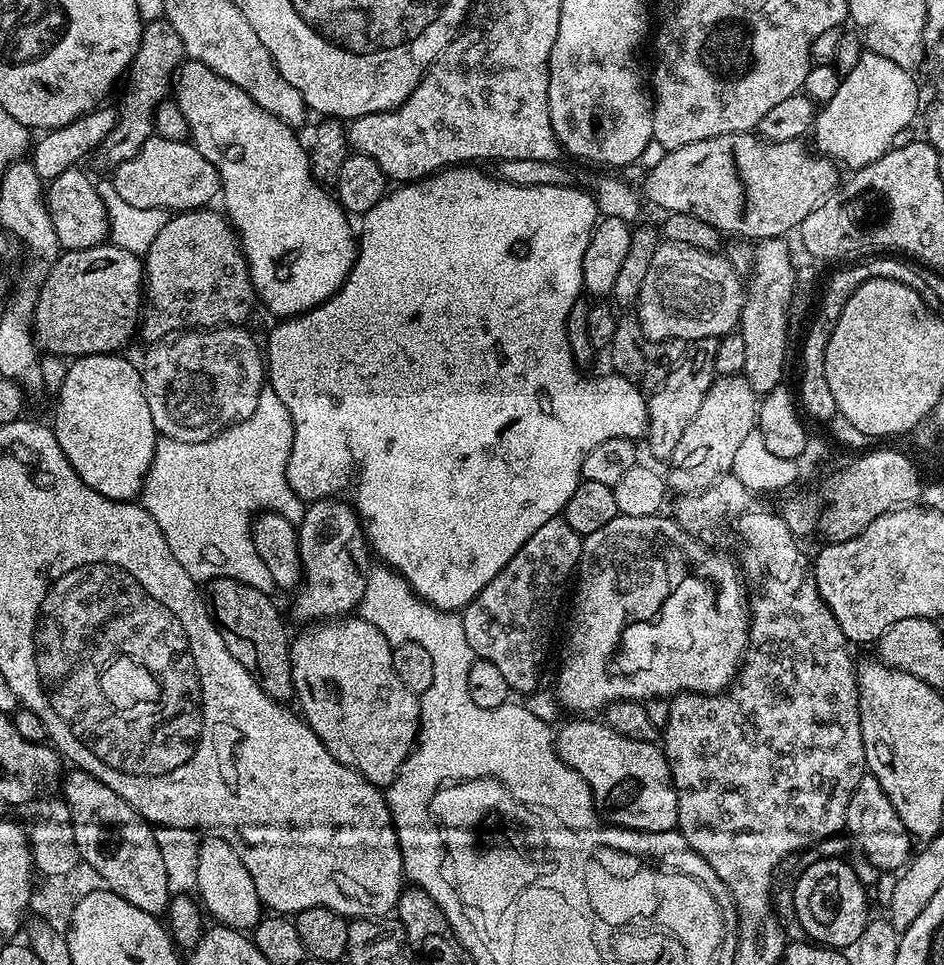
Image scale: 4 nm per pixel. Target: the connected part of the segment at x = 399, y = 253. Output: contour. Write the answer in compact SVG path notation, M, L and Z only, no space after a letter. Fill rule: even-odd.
M453 166L443 169L439 174L433 174L423 180L415 182L404 182L399 186L393 187L374 206L370 211L363 213L362 220L364 225L358 228L358 251L356 261L352 263L352 269L348 275L348 281L334 293L329 300L322 302L316 308L311 308L309 312L303 312L301 316L289 316L281 319L280 324L268 336L268 348L266 344L266 380L282 398L286 410L290 410L290 418L294 426L294 442L290 450L288 459L288 481L294 490L294 494L299 496L301 501L311 502L313 500L326 500L329 498L340 498L345 494L344 488L348 491L347 499L351 501L356 509L356 515L364 523L364 534L368 537L368 542L373 553L381 556L383 563L389 568L396 569L403 576L405 582L410 585L416 595L422 597L425 604L432 604L435 608L440 608L444 612L459 613L471 600L479 594L522 550L522 546L534 534L534 530L539 530L541 526L546 526L546 522L557 519L563 513L566 502L570 502L570 494L579 486L582 479L582 461L594 446L599 446L601 442L606 442L606 438L626 438L633 442L639 441L648 430L648 402L645 393L637 388L625 378L615 374L607 374L601 380L591 380L588 376L583 376L576 369L576 360L572 357L572 344L568 341L568 315L572 312L572 307L576 304L576 299L584 292L584 275L582 266L584 265L584 255L586 246L590 242L593 230L598 223L598 211L593 193L586 190L583 192L580 186L563 188L562 186L518 186L510 184L497 178L495 175L483 176L476 166Z

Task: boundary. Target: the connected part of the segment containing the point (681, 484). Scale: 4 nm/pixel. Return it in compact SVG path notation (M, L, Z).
M743 374L738 376L717 376L706 392L702 407L694 414L690 426L686 426L678 446L674 446L670 463L672 473L666 476L666 483L676 494L699 494L711 484L729 475L734 458L746 434L758 428L758 393Z

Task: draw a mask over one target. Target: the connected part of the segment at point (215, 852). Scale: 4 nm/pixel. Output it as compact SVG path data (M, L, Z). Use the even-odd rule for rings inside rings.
M214 835L200 840L198 862L196 863L196 886L199 903L209 917L212 916L217 925L237 930L251 930L262 918L262 905L258 898L258 890L254 886L254 878L250 878L250 870L242 866L242 858L238 858L235 848Z

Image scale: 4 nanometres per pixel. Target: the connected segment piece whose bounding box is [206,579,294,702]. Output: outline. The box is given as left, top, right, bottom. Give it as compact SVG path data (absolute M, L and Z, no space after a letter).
M209 580L206 584L208 610L222 634L222 642L226 642L226 650L230 650L230 654L259 680L270 699L288 702L294 696L290 635L284 629L284 620L272 598L269 593L254 590L254 586L237 580Z

